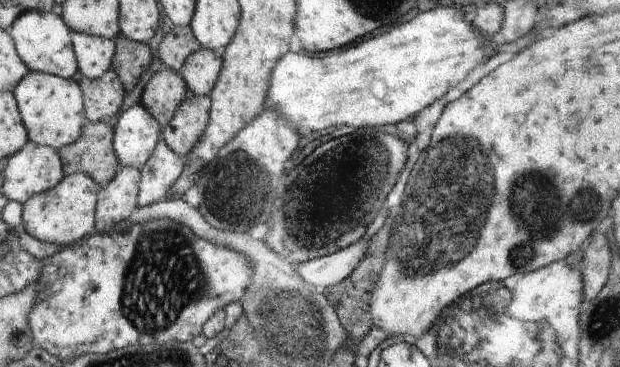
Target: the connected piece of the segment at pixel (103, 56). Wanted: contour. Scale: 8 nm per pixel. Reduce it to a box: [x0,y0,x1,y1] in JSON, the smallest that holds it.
[70,29,115,79]

